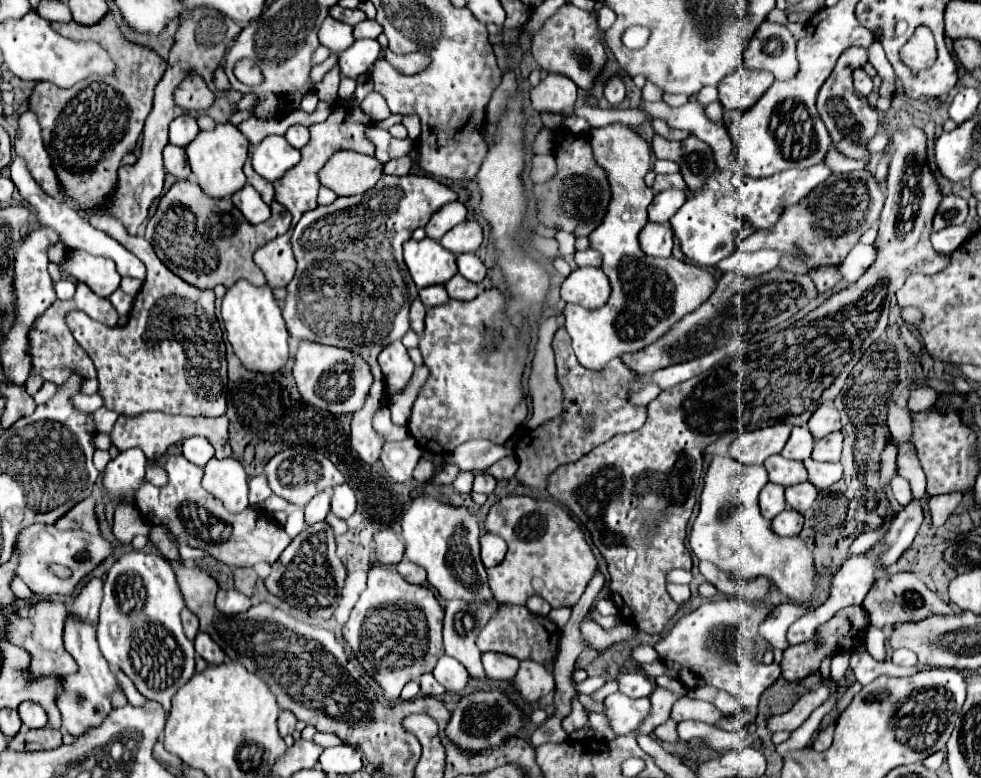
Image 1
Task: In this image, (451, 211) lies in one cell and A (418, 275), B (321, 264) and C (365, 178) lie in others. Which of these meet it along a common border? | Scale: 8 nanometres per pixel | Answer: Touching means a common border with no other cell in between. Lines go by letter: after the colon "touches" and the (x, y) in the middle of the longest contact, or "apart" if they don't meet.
A: touches (432, 239)
B: touches (438, 209)
C: apart

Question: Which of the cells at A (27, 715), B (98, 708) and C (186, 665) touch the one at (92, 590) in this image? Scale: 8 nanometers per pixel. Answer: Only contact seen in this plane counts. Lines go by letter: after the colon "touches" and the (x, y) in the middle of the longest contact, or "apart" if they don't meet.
A: apart
B: touches (82, 619)
C: touches (100, 603)

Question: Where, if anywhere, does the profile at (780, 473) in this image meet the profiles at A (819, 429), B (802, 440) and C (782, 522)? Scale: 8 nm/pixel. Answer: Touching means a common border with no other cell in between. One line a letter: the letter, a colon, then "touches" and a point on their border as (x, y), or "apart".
A: apart
B: touches (789, 458)
C: apart

